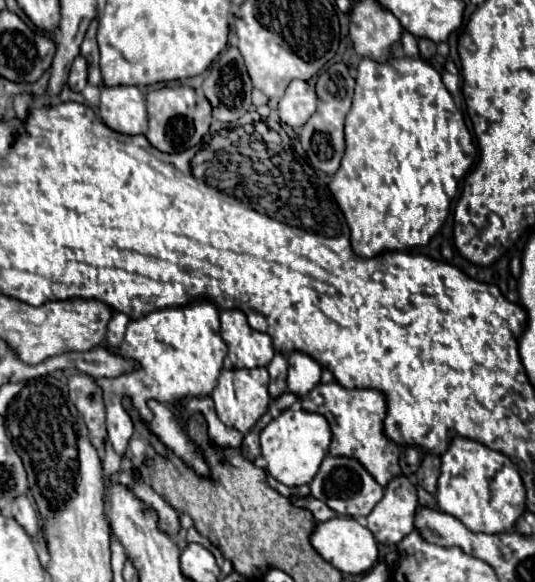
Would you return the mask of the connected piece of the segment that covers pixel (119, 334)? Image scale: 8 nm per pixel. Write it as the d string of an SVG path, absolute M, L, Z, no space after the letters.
M111 311L111 319L109 319L109 325L107 325L107 343L111 347L117 347L123 341L127 323L129 323L129 317L125 313Z

